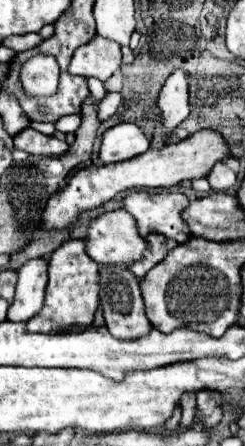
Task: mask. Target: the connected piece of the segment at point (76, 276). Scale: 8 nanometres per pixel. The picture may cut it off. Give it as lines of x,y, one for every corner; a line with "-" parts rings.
85,240
63,242
49,258
49,284
41,312
27,322
29,332
53,332
55,328
69,328
73,324
87,326
99,306
99,266
89,260

